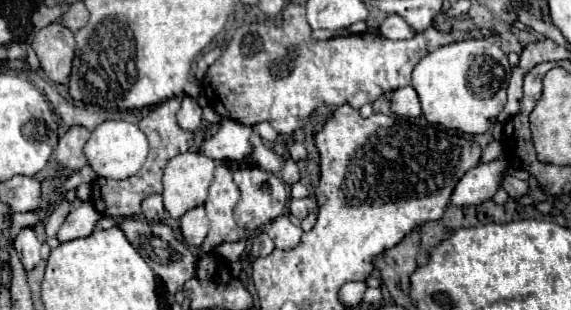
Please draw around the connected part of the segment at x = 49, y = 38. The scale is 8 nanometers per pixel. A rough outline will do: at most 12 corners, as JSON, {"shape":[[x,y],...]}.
{"shape":[[62,23],[40,29],[32,47],[54,83],[68,83],[74,33]]}

